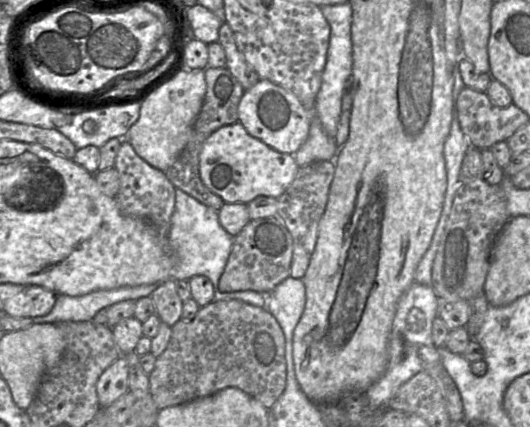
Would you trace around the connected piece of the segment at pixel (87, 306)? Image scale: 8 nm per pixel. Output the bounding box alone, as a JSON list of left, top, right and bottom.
[34,284,160,324]

